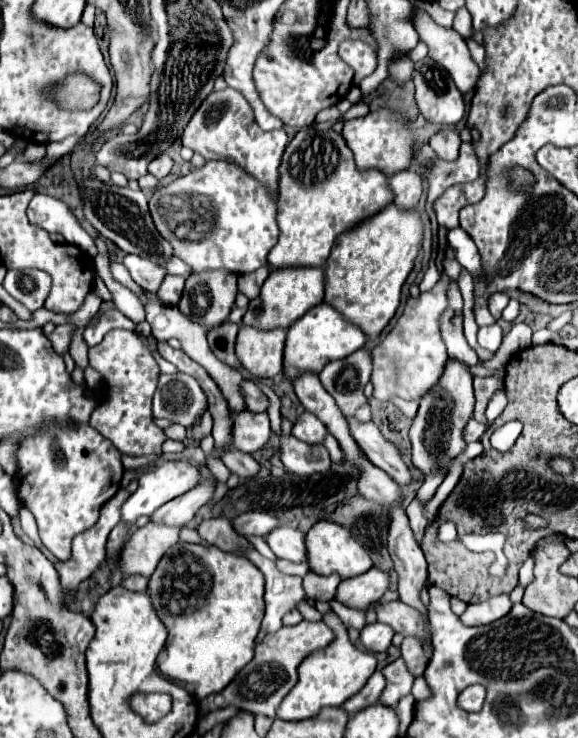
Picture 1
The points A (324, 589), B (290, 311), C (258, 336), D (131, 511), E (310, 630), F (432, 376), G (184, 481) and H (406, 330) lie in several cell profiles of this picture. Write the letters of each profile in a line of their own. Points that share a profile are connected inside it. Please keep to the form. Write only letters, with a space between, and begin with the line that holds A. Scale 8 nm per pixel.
A
B
C
D G
E
F H

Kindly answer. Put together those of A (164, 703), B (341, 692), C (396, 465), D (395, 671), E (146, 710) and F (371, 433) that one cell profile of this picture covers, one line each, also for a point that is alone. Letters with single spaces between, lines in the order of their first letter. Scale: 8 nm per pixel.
A E
B
C F
D

